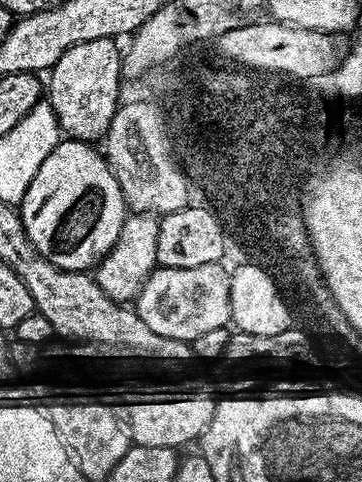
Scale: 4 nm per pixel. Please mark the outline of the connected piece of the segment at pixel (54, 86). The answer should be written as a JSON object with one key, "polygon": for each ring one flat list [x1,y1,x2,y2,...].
{"polygon":[[96,38,80,42,64,54,48,70,44,96,52,106,59,129,69,139,98,142,105,137,112,118,118,113,118,83,123,83,122,54,111,38]]}

